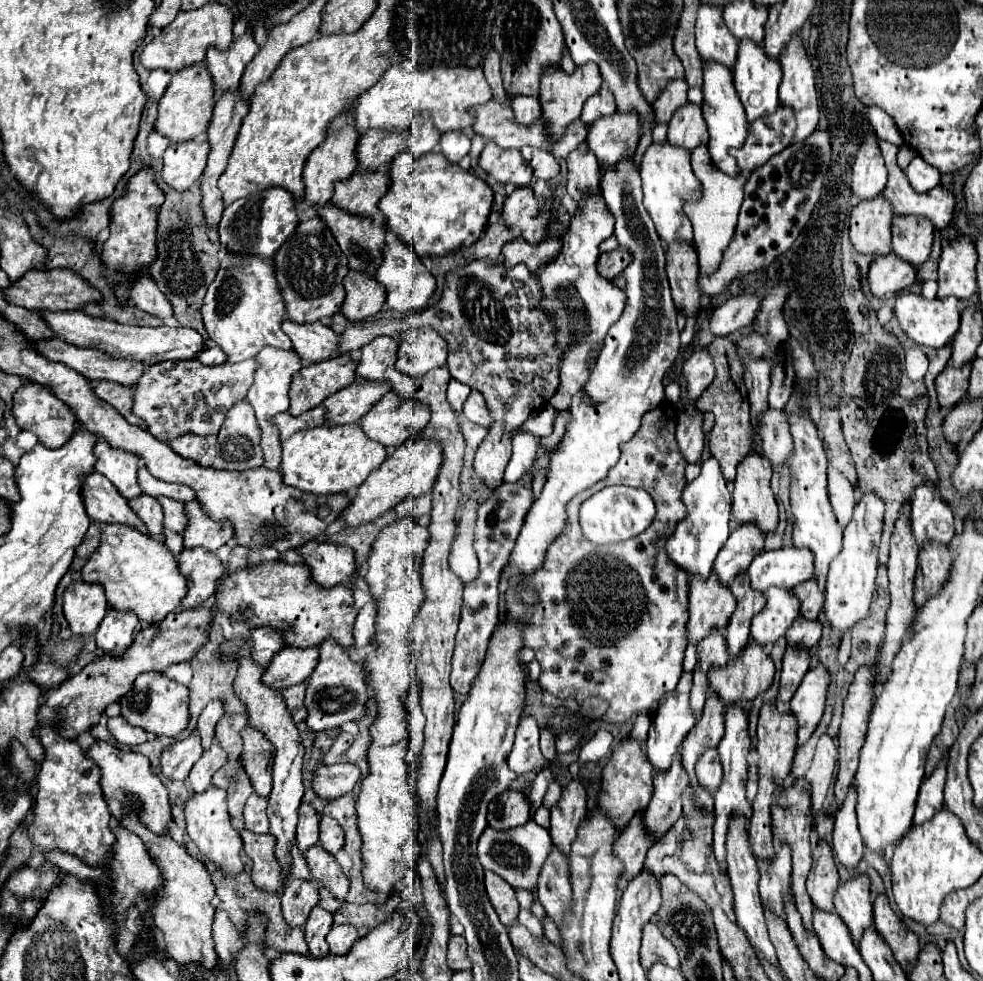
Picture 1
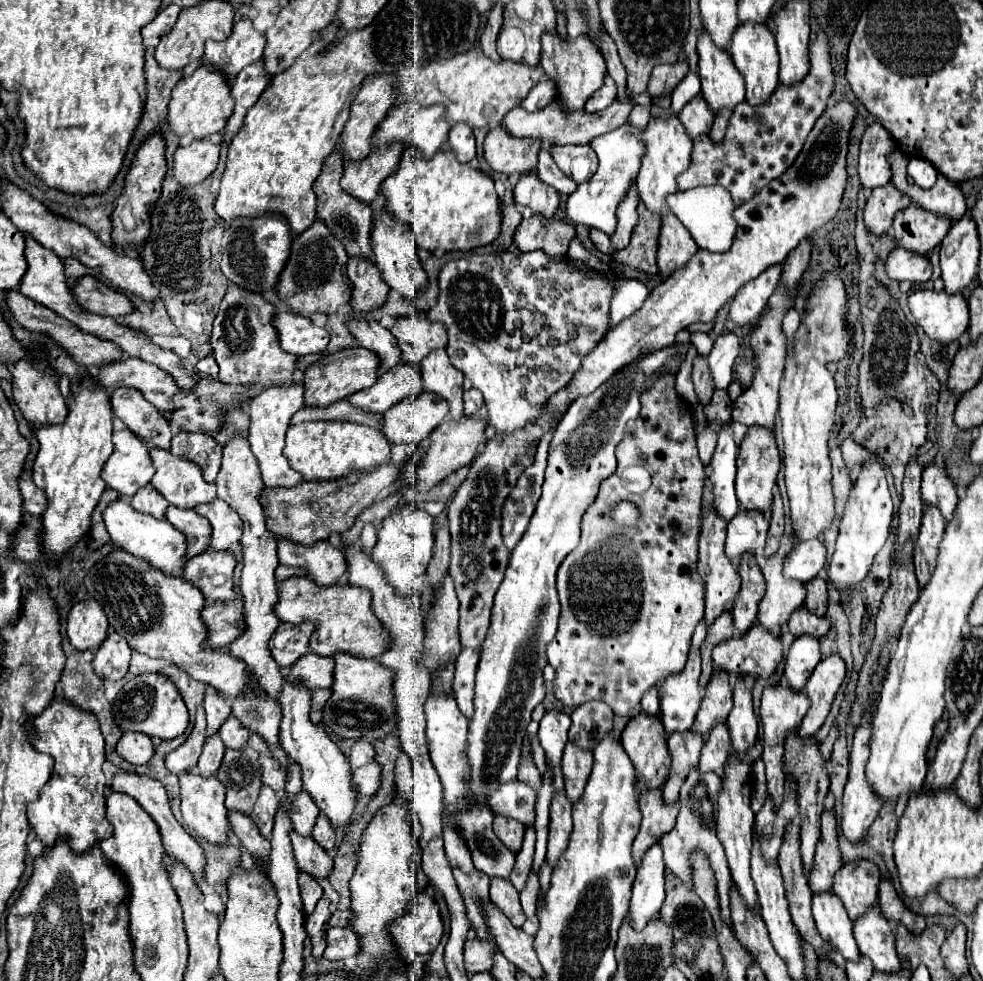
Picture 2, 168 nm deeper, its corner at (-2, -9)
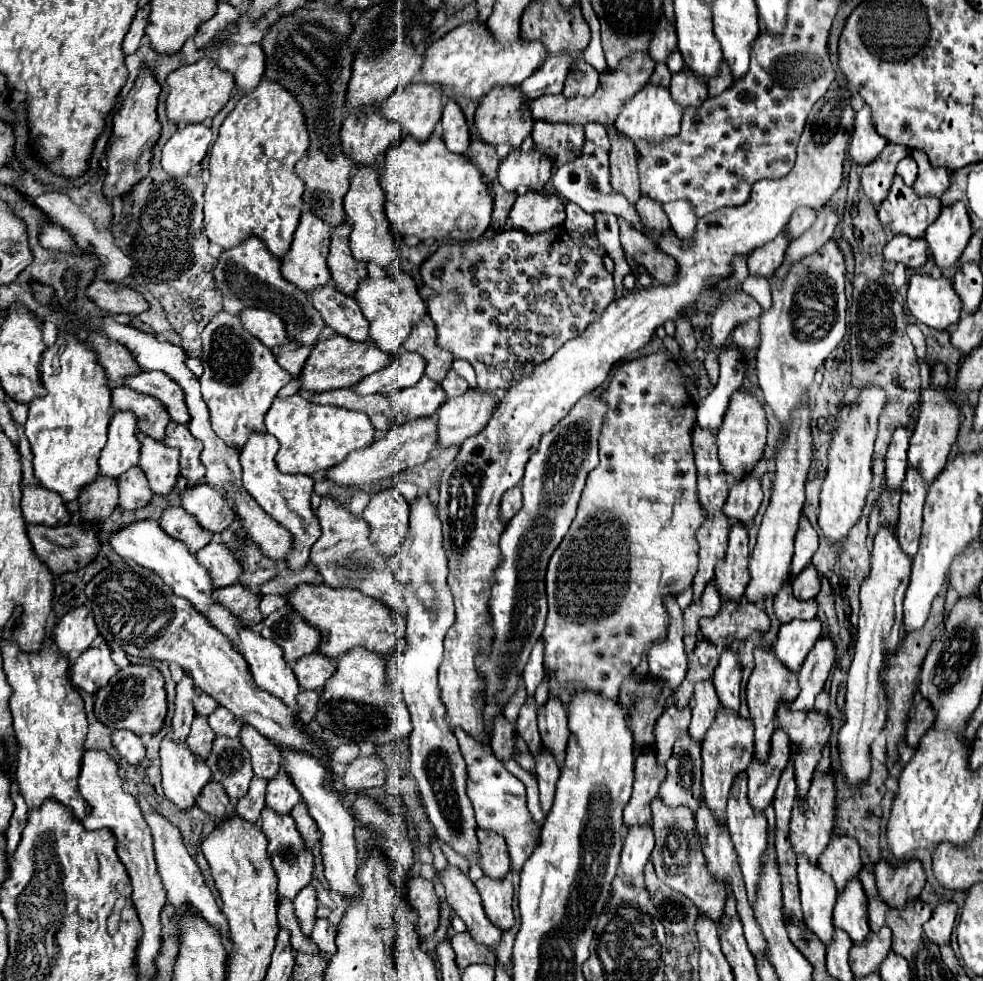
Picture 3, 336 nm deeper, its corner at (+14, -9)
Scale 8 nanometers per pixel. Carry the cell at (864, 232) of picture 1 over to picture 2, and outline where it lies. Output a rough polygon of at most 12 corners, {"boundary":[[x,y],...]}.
{"boundary":[[892,184],[872,190],[864,226],[874,236],[890,234],[896,212],[908,208]]}

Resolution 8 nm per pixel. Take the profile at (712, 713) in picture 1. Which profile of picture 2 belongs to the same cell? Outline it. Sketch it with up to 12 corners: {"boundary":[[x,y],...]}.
{"boundary":[[714,672],[692,732],[706,738],[732,708],[728,676]]}

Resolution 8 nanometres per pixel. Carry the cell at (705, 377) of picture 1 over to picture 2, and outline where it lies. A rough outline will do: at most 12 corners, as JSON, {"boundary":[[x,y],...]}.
{"boundary":[[734,334],[716,338],[706,358],[716,390],[730,386],[740,354]]}

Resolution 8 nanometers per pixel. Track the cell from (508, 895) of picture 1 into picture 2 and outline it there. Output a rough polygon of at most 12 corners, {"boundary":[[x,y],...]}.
{"boundary":[[490,880],[490,900],[522,926],[526,916],[510,880]]}

